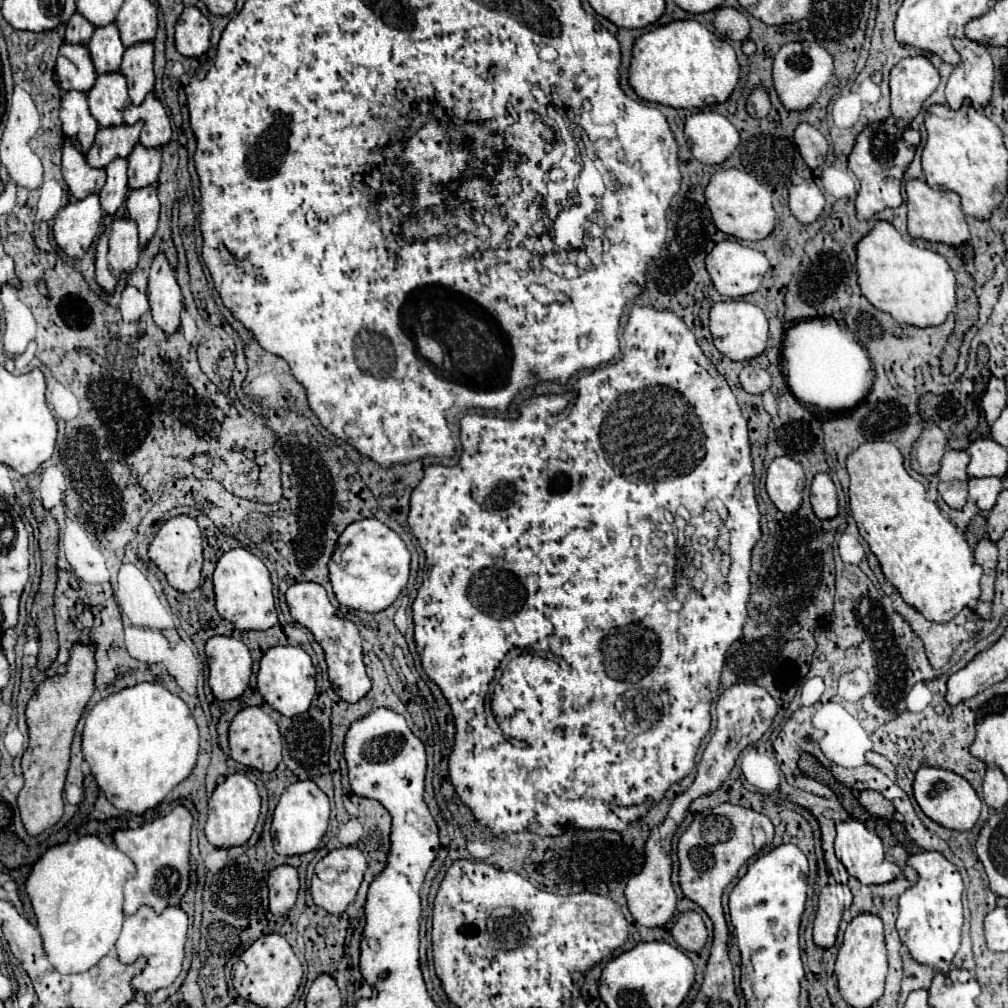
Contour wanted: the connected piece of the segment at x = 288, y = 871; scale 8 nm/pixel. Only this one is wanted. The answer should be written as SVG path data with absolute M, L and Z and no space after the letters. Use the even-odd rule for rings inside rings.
M279 865L269 875L269 911L273 915L285 915L295 905L299 891L299 875L291 865Z

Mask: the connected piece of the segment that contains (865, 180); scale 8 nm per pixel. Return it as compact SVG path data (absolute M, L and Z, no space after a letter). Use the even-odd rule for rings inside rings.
M885 121L871 123L861 131L861 135L857 137L857 145L853 147L853 151L849 155L849 169L855 173L855 177L861 183L861 189L859 189L859 195L855 201L859 219L869 221L879 211L883 211L887 207L899 207L903 203L901 181L903 181L903 175L905 175L909 163L913 161L919 141L921 141L921 137L915 129L909 127L905 131L899 131L895 125L889 125Z

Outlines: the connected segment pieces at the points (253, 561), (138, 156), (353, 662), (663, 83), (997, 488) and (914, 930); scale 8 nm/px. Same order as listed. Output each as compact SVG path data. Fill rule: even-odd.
M239 547L223 553L213 573L213 585L215 585L215 607L219 615L225 621L233 623L237 629L265 631L277 625L277 609L275 609L273 583L269 571L263 565L263 561L255 557L251 551Z
M135 145L133 153L127 157L129 169L129 189L149 187L157 183L159 169L161 169L161 151L159 149L145 149L143 145Z
M319 583L291 585L285 593L285 601L289 605L291 617L303 627L307 627L313 633L315 641L323 647L329 681L337 697L347 703L357 703L371 689L371 679L365 673L363 655L361 655L361 637L359 637L359 629L355 627L355 623L337 615L337 609L331 605L325 589Z
M673 21L647 31L635 41L629 65L629 83L645 101L675 109L693 109L703 107L709 95L719 103L727 101L739 83L739 73L741 67L737 63L737 55L727 41L713 35L697 21Z
M985 477L985 479L969 481L969 499L981 511L991 511L997 503L997 497L1001 491L1003 491L1003 481L999 477Z
M923 851L911 855L907 865L911 865L919 873L919 881L899 897L897 933L917 963L947 973L961 943L963 927L961 873L947 857L943 857L937 851Z

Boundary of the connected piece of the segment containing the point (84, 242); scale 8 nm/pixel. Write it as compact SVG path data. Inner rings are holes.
M89 195L81 201L71 199L69 205L63 207L55 217L53 237L67 257L81 259L91 247L101 219L103 211L97 195Z

